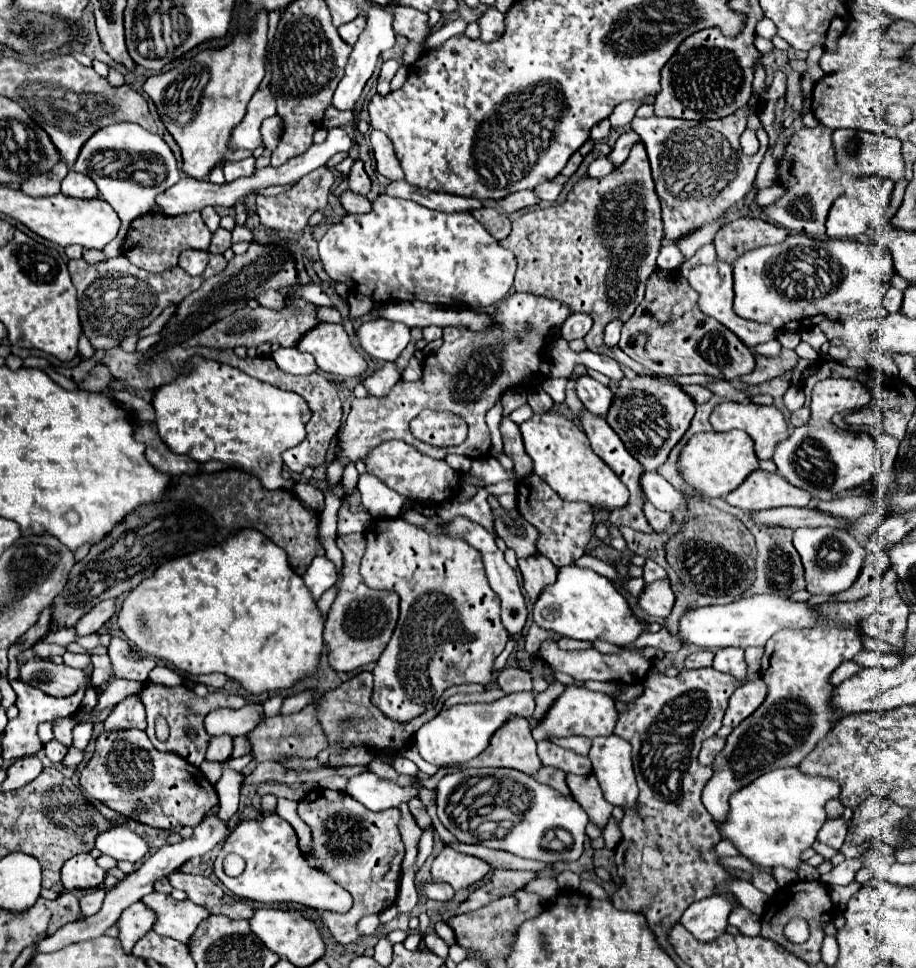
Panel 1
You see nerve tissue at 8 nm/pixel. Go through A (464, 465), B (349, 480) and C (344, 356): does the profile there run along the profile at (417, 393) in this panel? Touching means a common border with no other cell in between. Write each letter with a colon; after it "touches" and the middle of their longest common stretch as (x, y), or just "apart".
A: touches (459, 454)
B: touches (343, 470)
C: apart

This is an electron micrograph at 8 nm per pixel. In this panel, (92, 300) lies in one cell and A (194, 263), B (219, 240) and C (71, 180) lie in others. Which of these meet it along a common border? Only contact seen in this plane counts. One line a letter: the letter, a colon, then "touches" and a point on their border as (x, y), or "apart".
A: touches (196, 275)
B: touches (214, 253)
C: apart

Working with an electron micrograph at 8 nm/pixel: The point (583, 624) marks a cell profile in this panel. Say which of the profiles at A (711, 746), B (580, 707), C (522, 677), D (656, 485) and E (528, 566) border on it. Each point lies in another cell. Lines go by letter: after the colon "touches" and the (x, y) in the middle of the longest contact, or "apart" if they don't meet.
A: apart
B: apart
C: apart
D: apart
E: touches (547, 585)

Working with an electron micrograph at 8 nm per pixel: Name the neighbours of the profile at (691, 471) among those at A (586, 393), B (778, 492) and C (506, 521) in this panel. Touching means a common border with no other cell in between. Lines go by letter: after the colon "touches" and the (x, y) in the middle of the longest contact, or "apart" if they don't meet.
A: apart
B: touches (742, 482)
C: apart

